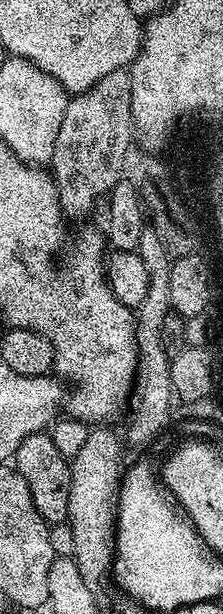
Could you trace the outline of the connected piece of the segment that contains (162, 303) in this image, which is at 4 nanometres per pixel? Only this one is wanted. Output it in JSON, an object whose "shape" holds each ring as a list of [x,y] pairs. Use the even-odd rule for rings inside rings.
{"shape":[[[146,225],[143,235],[139,237],[137,251],[147,265],[147,294],[141,304],[135,308],[137,321],[137,380],[133,383],[133,393],[129,396],[127,419],[129,415],[129,439],[133,443],[148,444],[157,431],[157,426],[165,418],[168,406],[168,379],[165,372],[165,358],[170,352],[161,340],[161,330],[165,327],[165,318],[171,315],[171,281],[169,269],[171,256],[163,249],[163,241],[155,233],[152,225]],[[165,347],[165,348],[164,348]]]}

